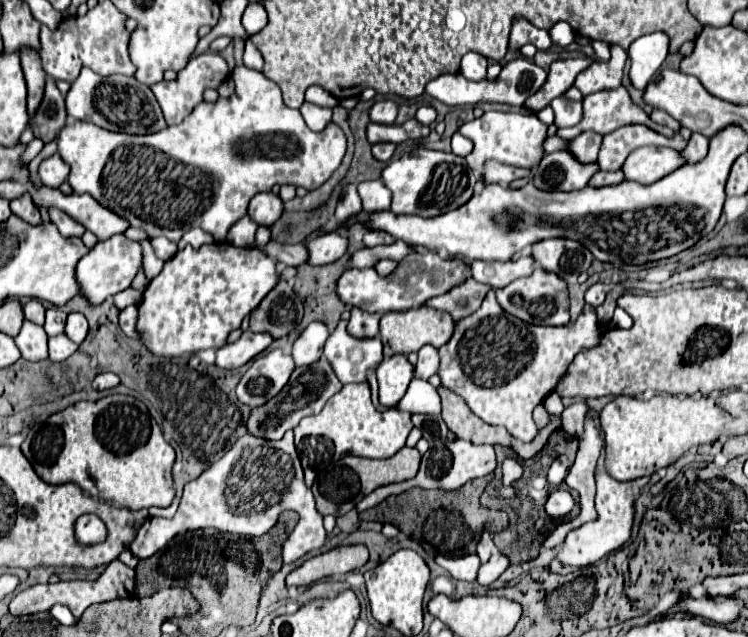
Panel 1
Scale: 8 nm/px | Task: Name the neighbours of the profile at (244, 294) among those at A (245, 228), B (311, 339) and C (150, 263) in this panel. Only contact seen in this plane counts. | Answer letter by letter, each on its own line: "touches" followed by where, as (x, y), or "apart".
A: touches (238, 246)
B: apart
C: touches (159, 272)

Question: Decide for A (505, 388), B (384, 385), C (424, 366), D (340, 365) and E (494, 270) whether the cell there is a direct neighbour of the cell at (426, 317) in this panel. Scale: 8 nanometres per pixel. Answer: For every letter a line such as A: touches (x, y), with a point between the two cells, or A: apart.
A: touches (450, 338)
B: touches (395, 354)
C: touches (427, 344)
D: touches (382, 346)
E: apart

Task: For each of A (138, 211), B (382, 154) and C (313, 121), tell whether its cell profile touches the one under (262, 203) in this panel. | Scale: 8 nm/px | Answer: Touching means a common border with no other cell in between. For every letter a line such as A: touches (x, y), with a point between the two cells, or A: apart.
A: touches (253, 197)
B: apart
C: apart

